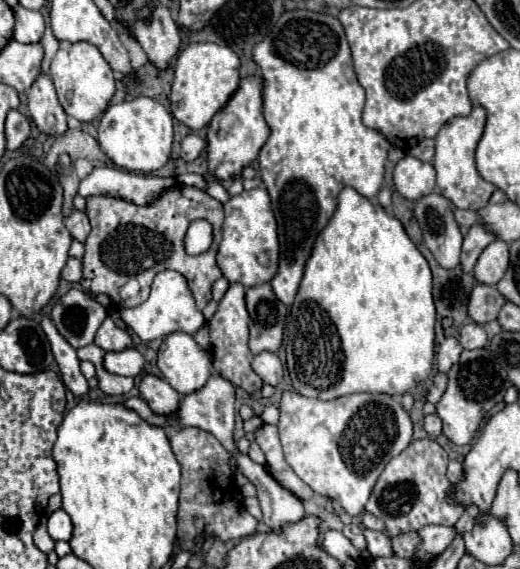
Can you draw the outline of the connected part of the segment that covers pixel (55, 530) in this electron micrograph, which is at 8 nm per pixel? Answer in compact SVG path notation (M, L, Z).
M59 509L49 515L47 529L49 529L49 535L53 537L53 541L69 541L71 533L73 533L71 517L63 509Z

